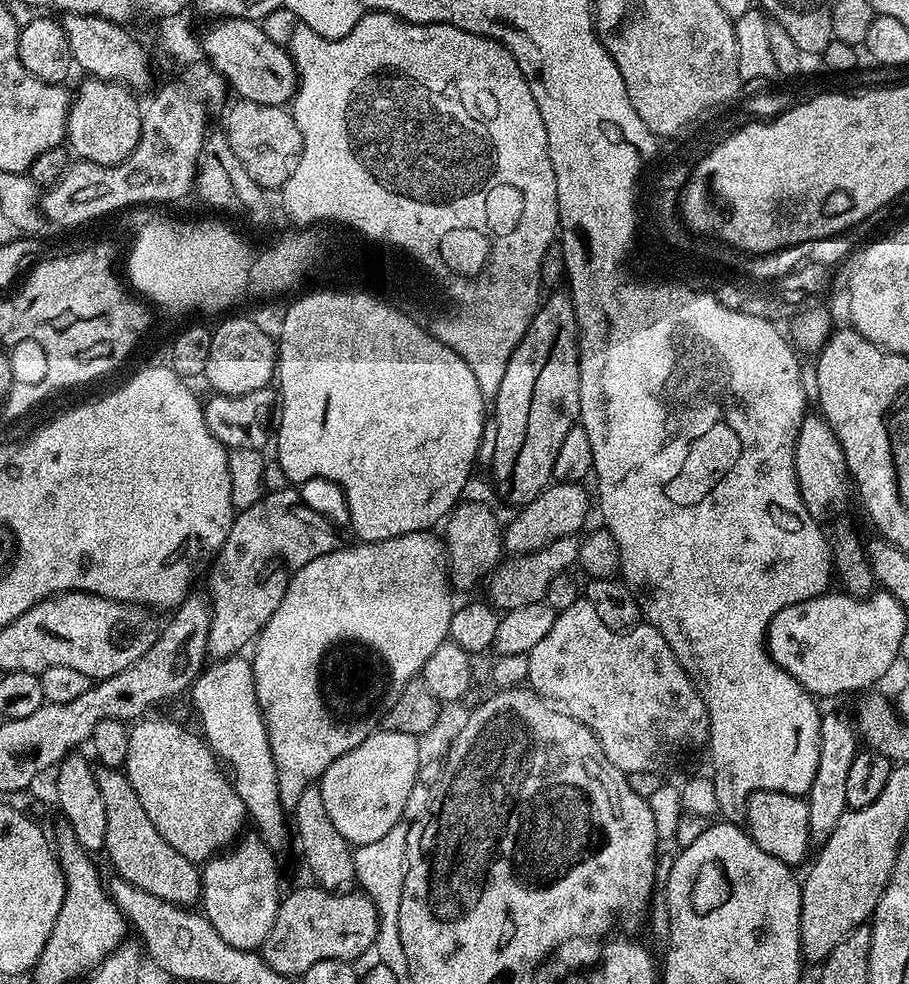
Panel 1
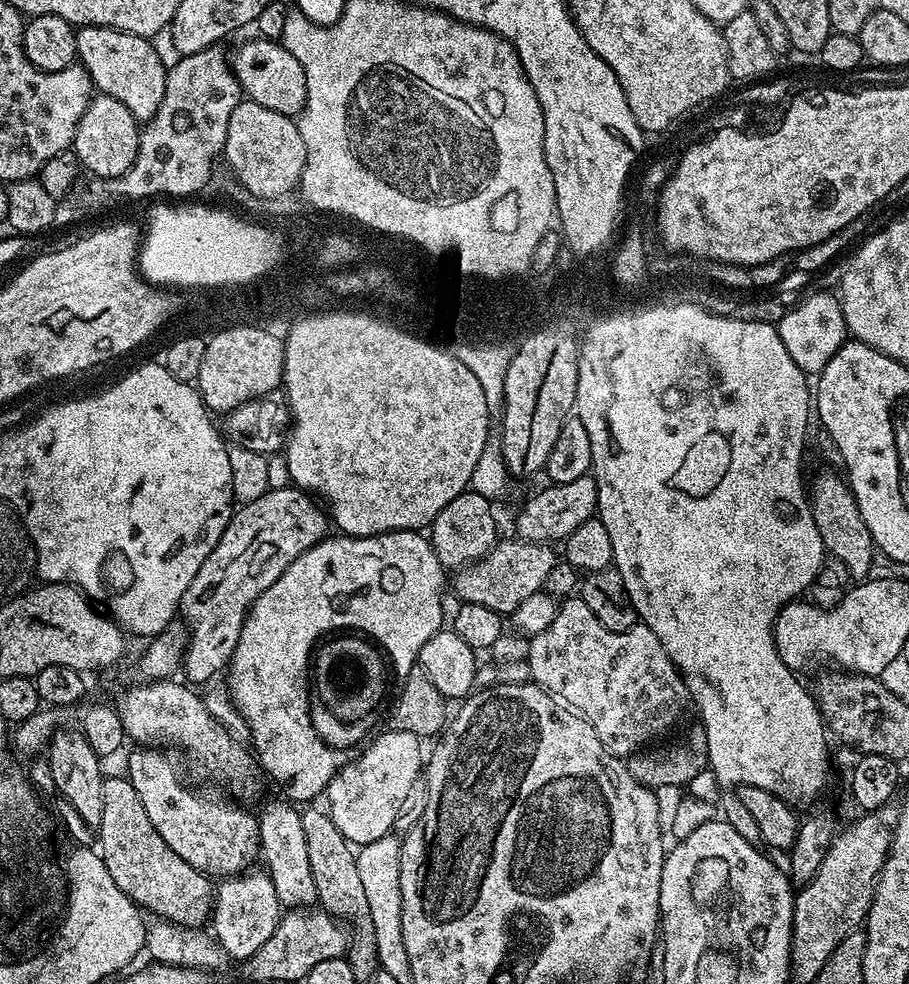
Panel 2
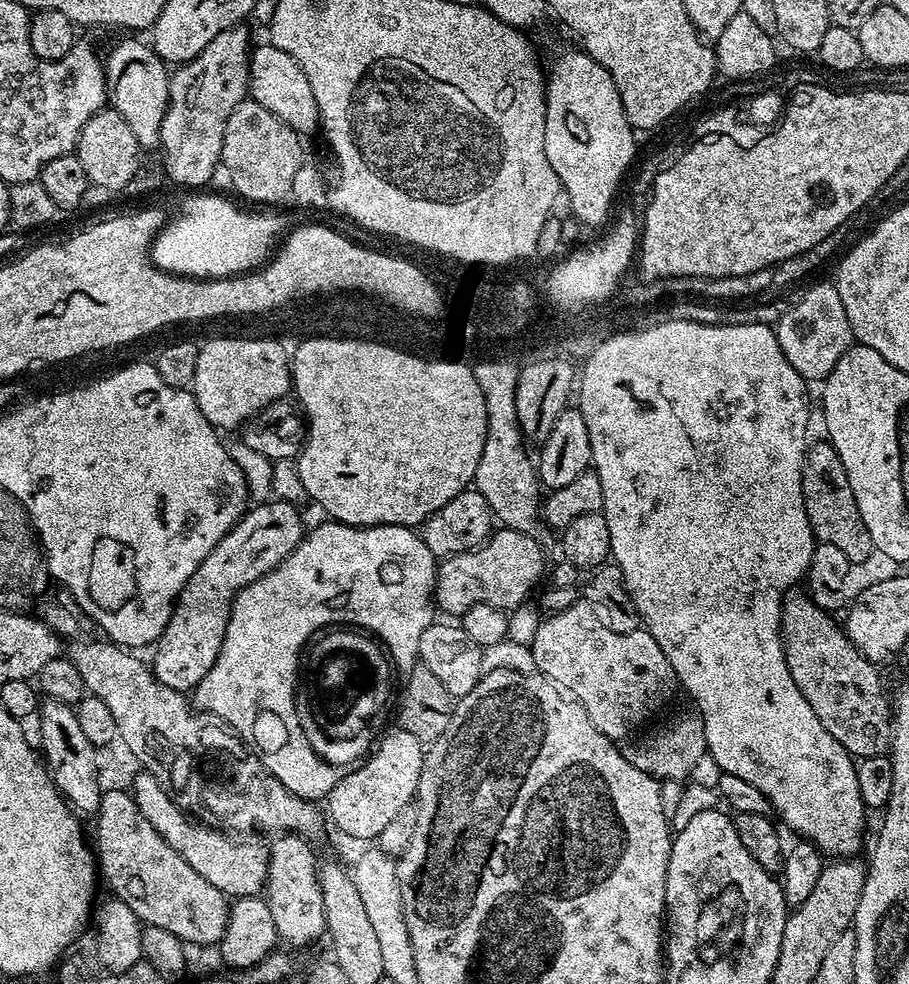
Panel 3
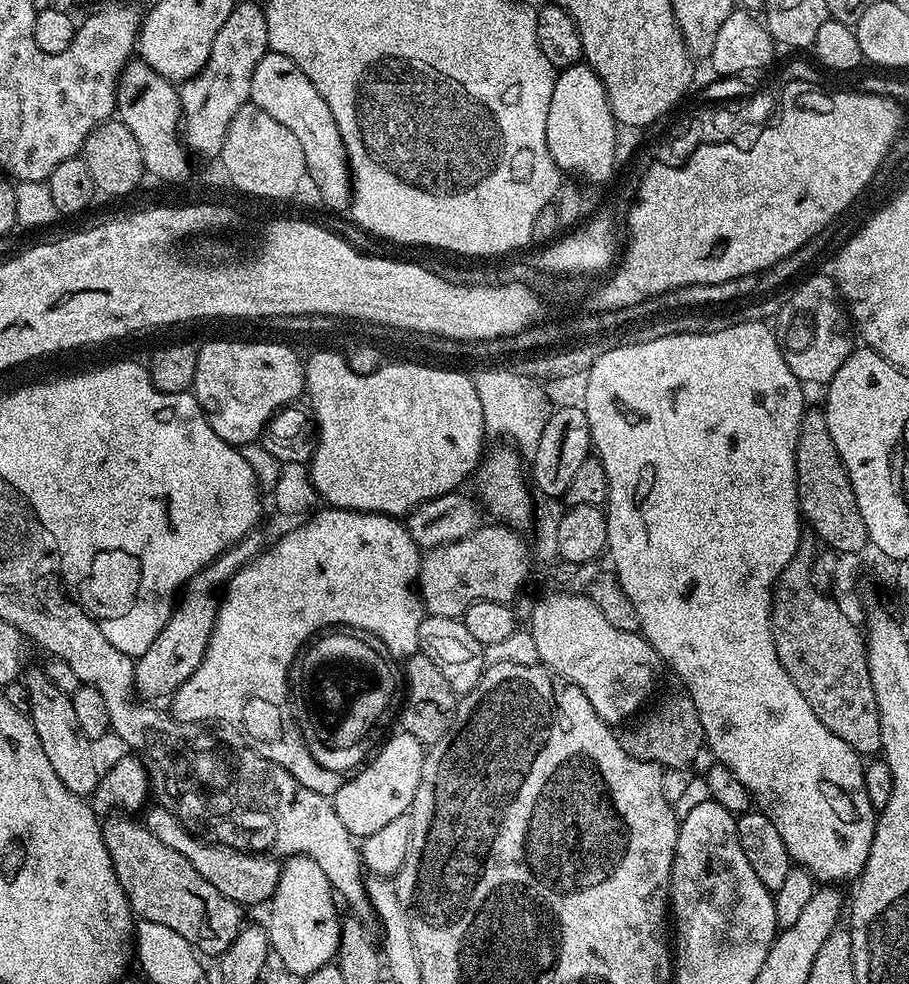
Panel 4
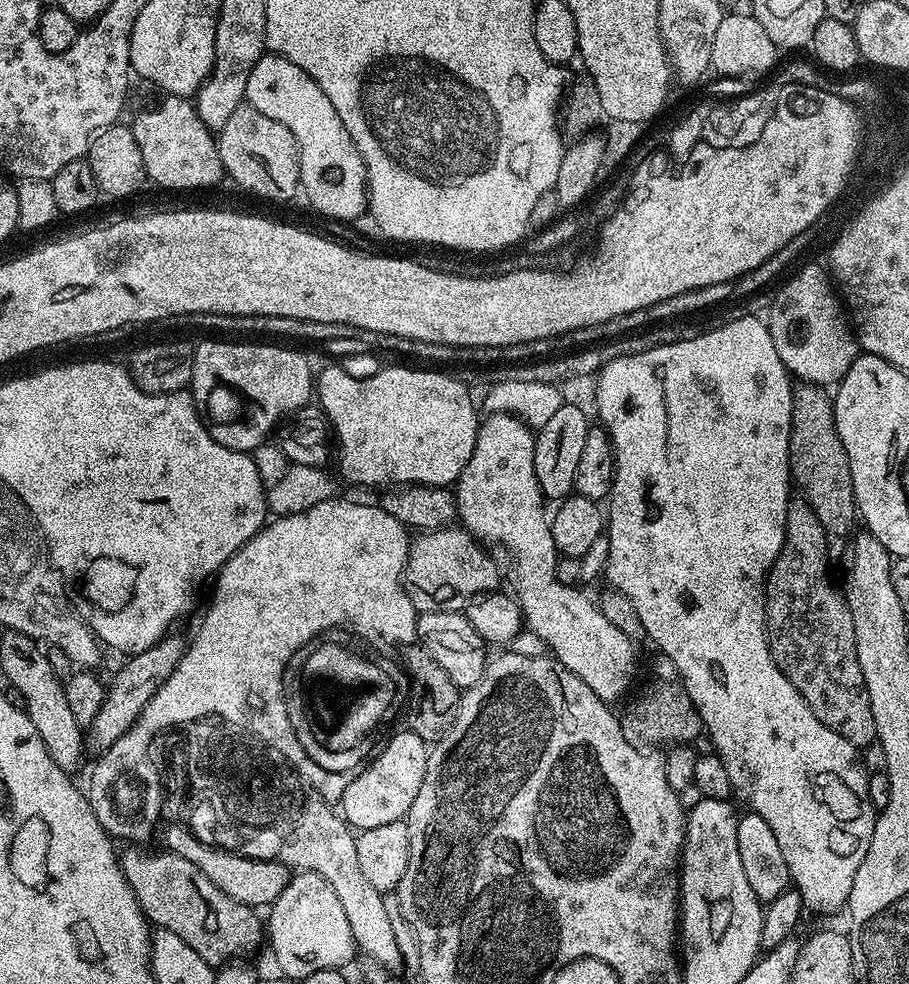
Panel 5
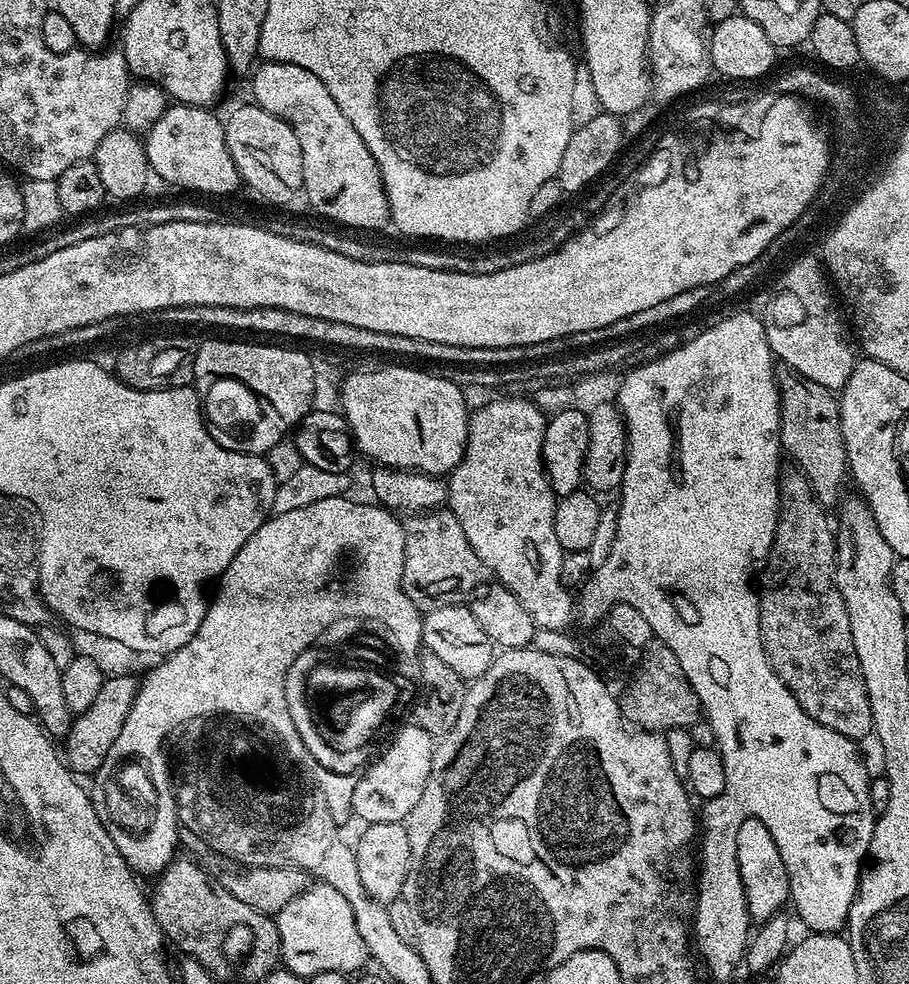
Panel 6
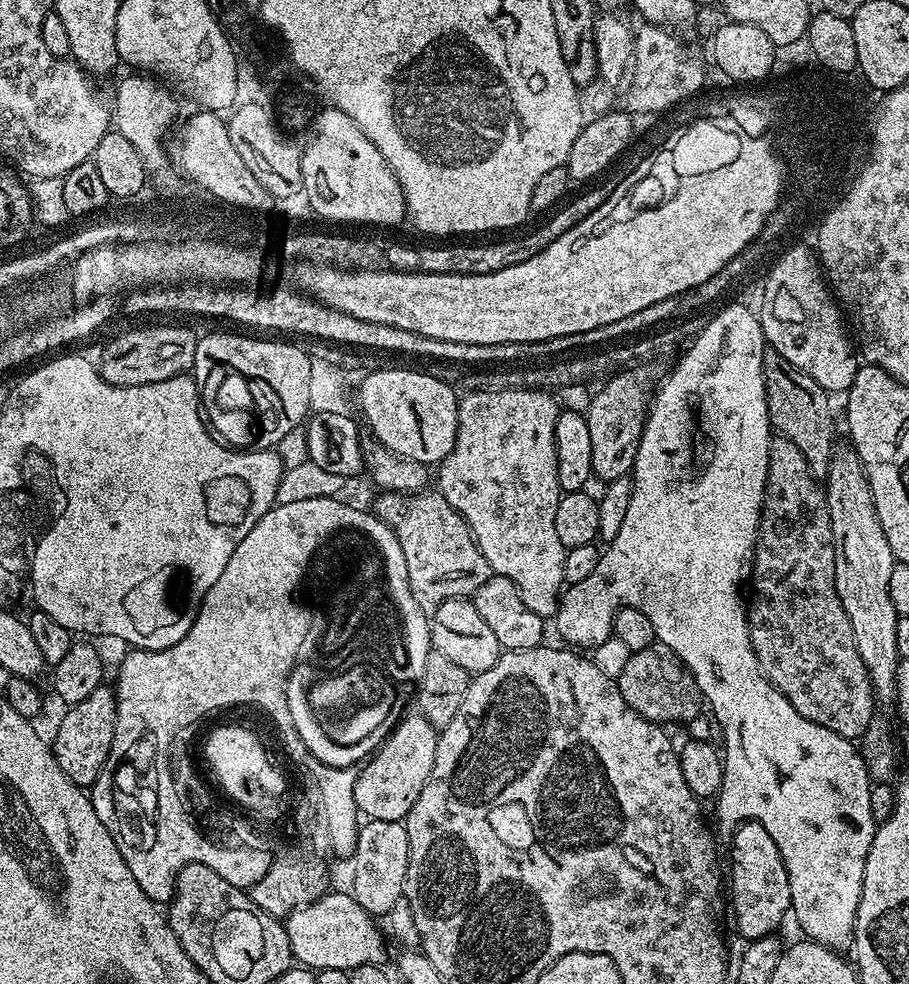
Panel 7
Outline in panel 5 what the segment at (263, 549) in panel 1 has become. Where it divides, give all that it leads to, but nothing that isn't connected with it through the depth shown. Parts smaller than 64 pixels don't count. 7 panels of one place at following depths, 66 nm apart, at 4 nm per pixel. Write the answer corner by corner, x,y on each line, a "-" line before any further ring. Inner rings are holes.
169,634
160,640
150,650
137,652
129,655
128,660
121,666
116,677
107,685
102,710
98,710
94,722
86,730
86,740
89,745
92,744
97,750
103,750
114,746
118,738
125,736
136,719
140,717
140,712
148,705
148,700
154,698
154,694
174,674
174,670
179,662
185,656
186,640
175,634

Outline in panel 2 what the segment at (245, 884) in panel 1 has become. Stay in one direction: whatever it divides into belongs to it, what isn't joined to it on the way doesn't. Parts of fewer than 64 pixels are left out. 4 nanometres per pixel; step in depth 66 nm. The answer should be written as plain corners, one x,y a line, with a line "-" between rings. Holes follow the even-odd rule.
254,871
221,879
214,888
210,928
225,957
232,959
233,956
238,962
248,961
258,946
265,944
282,915
282,905
278,902
278,894
274,894
274,882
270,882
267,871

